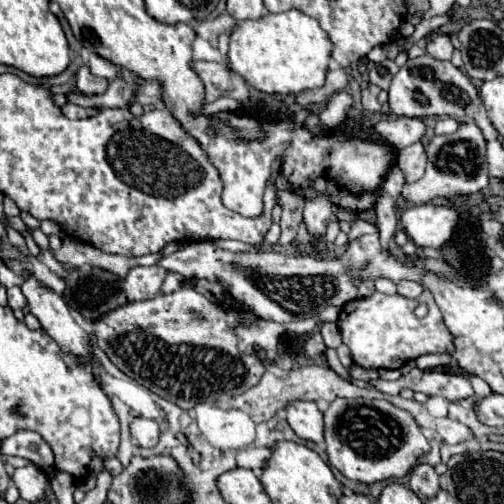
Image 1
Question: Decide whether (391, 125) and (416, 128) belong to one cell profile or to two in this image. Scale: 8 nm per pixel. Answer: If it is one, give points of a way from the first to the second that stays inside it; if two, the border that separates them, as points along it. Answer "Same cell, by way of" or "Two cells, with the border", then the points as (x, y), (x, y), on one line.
Same cell, by way of (408, 138)

